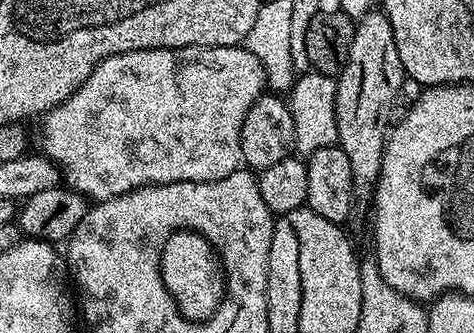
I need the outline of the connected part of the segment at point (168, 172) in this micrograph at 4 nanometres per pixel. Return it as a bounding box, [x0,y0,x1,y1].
[42,46,267,202]

